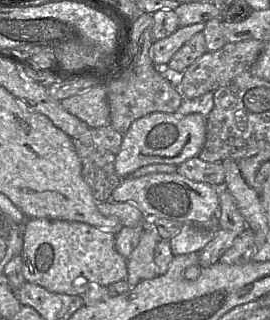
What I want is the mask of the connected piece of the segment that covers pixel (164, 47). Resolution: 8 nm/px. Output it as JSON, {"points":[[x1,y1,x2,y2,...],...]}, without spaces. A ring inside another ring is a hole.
{"points":[[196,23,179,27,173,34,154,41,150,47,150,57,153,63,164,68,171,60,172,56,195,34,203,32,205,23]]}

